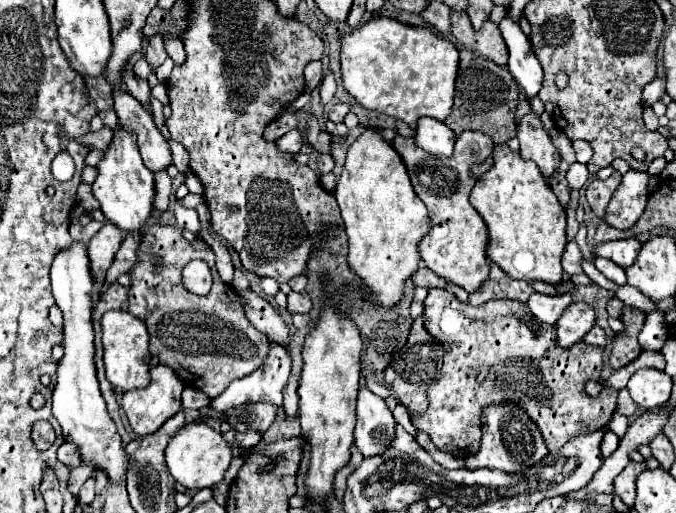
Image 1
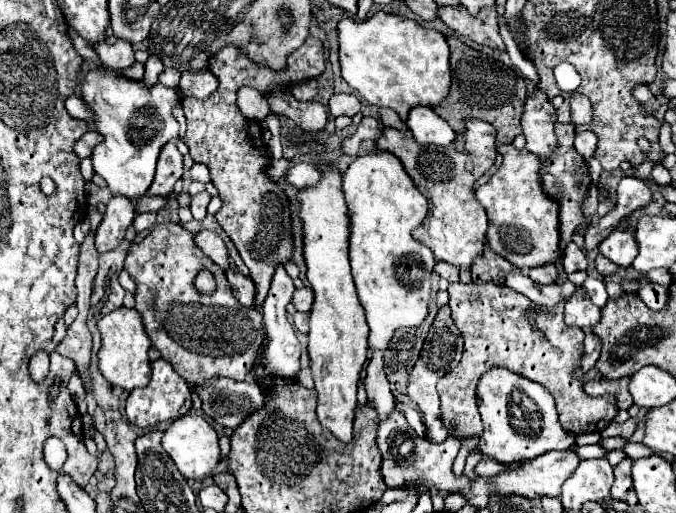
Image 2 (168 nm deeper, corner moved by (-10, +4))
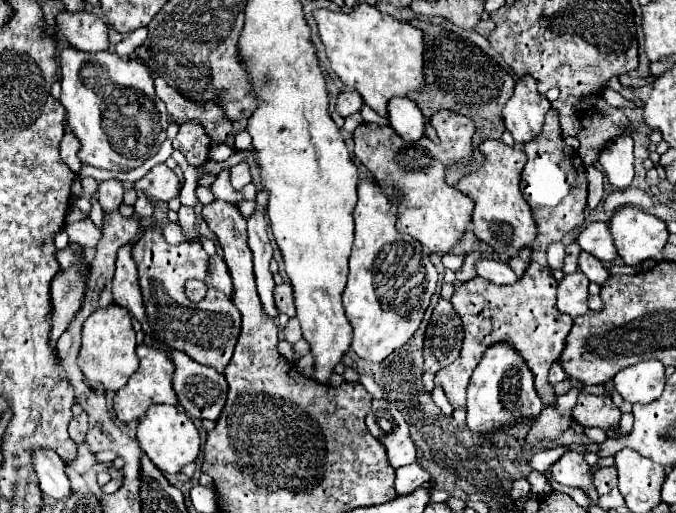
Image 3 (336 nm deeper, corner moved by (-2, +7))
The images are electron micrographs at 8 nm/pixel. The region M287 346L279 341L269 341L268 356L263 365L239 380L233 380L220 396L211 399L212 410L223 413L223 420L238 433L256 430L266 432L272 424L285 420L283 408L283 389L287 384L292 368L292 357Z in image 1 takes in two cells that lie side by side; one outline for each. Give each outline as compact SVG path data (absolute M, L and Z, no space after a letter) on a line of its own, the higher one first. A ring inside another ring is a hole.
M269 341L268 356L265 356L263 365L260 365L260 368L257 368L254 372L249 373L248 376L244 376L239 380L233 380L228 385L227 390L224 390L217 398L211 399L210 408L216 412L223 413L225 410L241 404L271 402L279 407L279 412L274 421L280 422L285 420L287 417L283 408L283 389L287 384L292 368L292 357L288 350L288 347L283 346L279 341Z
M255 402L246 403L229 408L223 412L223 420L228 422L231 428L236 430L238 433L248 432L250 430L256 430L256 432L266 432L272 424L275 423L279 407L271 402Z

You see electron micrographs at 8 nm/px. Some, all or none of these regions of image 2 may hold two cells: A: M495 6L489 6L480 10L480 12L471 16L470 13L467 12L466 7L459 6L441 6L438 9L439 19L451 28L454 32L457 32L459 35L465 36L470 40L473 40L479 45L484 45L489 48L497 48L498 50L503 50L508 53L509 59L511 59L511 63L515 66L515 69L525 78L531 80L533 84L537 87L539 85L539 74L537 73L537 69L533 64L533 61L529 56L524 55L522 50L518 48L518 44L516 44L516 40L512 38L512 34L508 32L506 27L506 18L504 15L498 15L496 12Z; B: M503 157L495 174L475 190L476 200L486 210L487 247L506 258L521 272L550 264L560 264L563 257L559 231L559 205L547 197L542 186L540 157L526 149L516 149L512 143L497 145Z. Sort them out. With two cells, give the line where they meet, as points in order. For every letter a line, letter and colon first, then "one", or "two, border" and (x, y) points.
A: two, border (499, 15), (497, 17), (497, 25), (505, 45), (505, 50)
B: one

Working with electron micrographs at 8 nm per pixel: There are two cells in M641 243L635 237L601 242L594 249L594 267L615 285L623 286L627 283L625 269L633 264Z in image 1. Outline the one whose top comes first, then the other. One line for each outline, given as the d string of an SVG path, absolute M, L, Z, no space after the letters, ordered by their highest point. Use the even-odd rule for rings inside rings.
M624 238L623 240L601 242L594 249L594 257L611 260L620 268L628 269L640 252L641 241L637 238Z
M594 257L593 259L594 267L600 271L604 277L615 285L623 286L627 283L627 276L624 268L612 263L611 260Z

